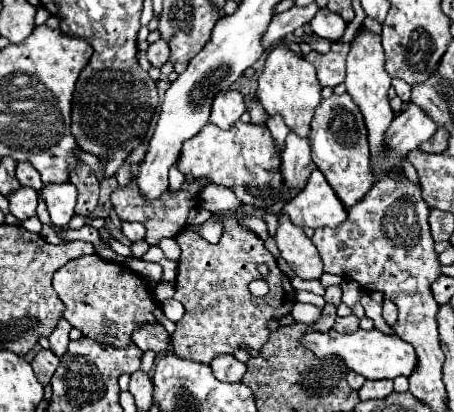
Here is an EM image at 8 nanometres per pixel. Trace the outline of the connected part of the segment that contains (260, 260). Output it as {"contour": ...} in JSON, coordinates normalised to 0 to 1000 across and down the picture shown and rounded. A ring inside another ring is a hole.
{"contour":[[[478,519],[491,544],[491,568],[478,592],[456,587],[438,563],[421,553],[403,553],[390,573],[385,587],[399,602],[399,626],[390,636],[390,680],[385,680],[385,728],[394,728],[407,743],[407,767],[390,782],[390,801],[377,816],[381,854],[394,869],[443,879],[443,883],[465,883],[465,874],[482,859],[518,859],[518,850],[531,845],[531,835],[544,835],[553,850],[575,850],[575,840],[588,830],[597,801],[593,782],[615,777],[632,762],[641,762],[641,748],[650,738],[650,699],[641,694],[637,675],[610,650],[610,636],[601,617],[584,602],[584,587],[544,549],[531,544],[531,534],[548,529],[548,519]],[[570,641],[593,646],[593,665],[579,675],[566,660]],[[579,675],[593,689],[593,714],[579,723],[566,723],[548,709],[548,684]]]}

